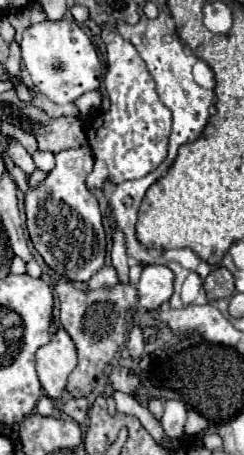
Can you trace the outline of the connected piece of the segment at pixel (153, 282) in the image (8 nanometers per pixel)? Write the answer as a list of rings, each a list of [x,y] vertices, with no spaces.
[[[146,265],[138,281],[140,307],[154,311],[170,301],[174,293],[174,273],[166,265]]]

